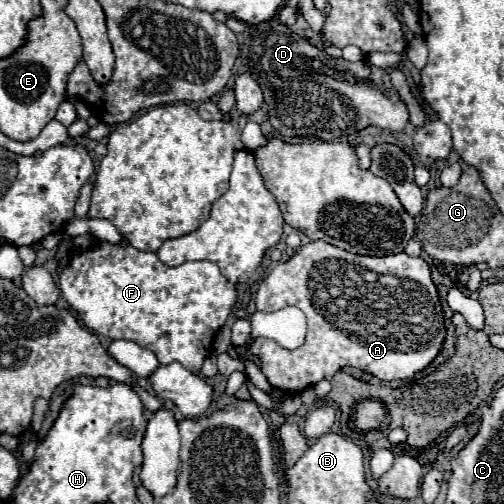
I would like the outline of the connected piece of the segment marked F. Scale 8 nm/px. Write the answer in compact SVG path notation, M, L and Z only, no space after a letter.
M98 241L94 247L90 247L88 251L82 251L82 253L76 253L70 261L70 265L62 271L60 275L60 289L62 289L62 297L68 301L68 305L76 311L78 319L94 333L100 333L104 337L110 337L110 339L128 339L128 341L134 341L138 343L140 347L146 347L150 349L152 353L156 353L158 361L162 365L168 365L172 361L178 361L182 363L188 371L192 373L200 373L202 369L202 363L204 359L210 355L210 349L212 349L212 341L214 341L214 335L218 333L218 329L226 323L234 303L236 303L236 287L220 273L218 265L212 263L212 261L188 261L188 263L182 263L178 267L168 267L164 263L160 263L160 259L156 257L156 253L144 253L144 251L138 251L130 245L112 245L108 241Z

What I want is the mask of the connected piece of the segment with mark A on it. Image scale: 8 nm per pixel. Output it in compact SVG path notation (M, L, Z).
M310 241L298 247L288 261L276 263L272 273L258 287L258 311L278 311L288 305L300 307L308 317L304 345L298 351L286 351L276 341L258 337L250 347L252 355L258 357L260 369L268 381L276 389L288 393L300 393L320 379L332 379L334 373L346 365L372 373L380 381L412 379L418 371L426 369L436 359L446 339L444 309L438 297L438 289L432 281L430 267L422 257L410 257L406 253L366 257L348 253L326 241Z

